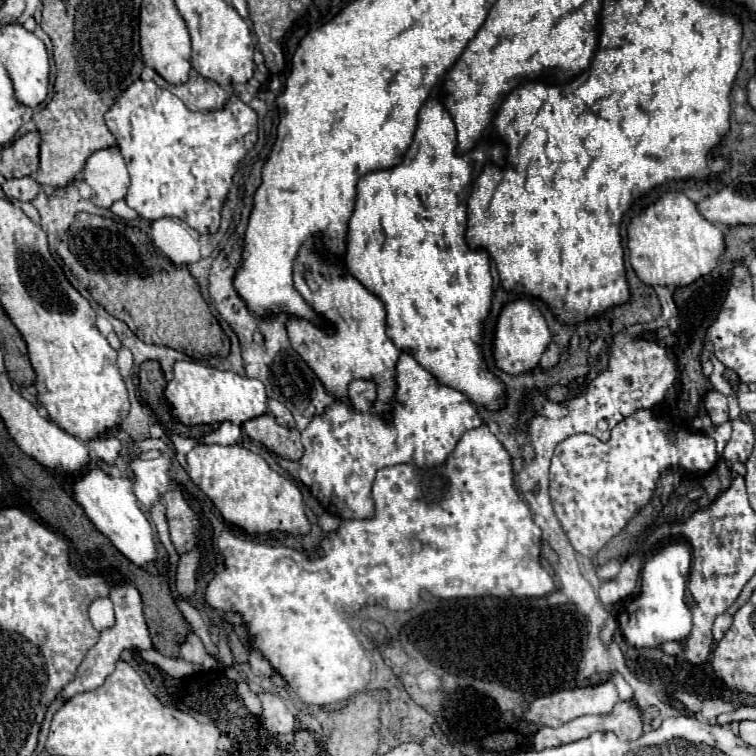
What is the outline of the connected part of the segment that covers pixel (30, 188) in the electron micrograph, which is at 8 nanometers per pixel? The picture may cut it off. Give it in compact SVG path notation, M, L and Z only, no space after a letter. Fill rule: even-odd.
M31 177L6 180L2 185L2 190L8 198L19 199L19 201L33 201L39 189L41 189L39 183L35 183Z

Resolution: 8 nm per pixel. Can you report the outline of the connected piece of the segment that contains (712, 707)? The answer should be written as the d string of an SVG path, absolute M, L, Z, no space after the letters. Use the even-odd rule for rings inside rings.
M712 697L703 700L701 714L708 720L714 720L719 715L733 710L735 710L735 706L733 704Z

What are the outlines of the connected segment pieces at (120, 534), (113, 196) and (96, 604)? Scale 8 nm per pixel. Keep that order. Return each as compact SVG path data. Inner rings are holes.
M99 461L89 465L89 471L81 475L73 485L65 485L65 489L75 493L75 499L81 503L89 521L137 567L147 567L157 559L157 547L153 541L153 529L145 517L145 513L137 507L137 499L131 489L131 481L127 477L111 477L107 471L99 467Z
M117 147L93 153L85 163L83 175L85 183L95 191L95 205L99 207L111 207L113 201L123 199L127 193L129 175Z
M99 597L89 607L91 623L97 631L103 631L113 625L113 603L107 597Z

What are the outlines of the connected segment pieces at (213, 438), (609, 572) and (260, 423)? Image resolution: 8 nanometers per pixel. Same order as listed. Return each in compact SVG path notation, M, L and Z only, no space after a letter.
M221 423L217 431L211 431L209 435L197 439L197 443L219 443L219 445L235 445L237 441L241 441L241 429L233 423Z
M611 559L609 563L597 567L597 575L599 575L601 579L613 579L613 577L619 573L619 567L621 567L619 561L617 561L617 559Z
M265 413L261 417L255 417L247 423L243 423L243 431L263 443L269 451L277 453L283 459L297 461L303 455L303 445L301 445L301 433L297 429L289 429L279 425L271 413Z

